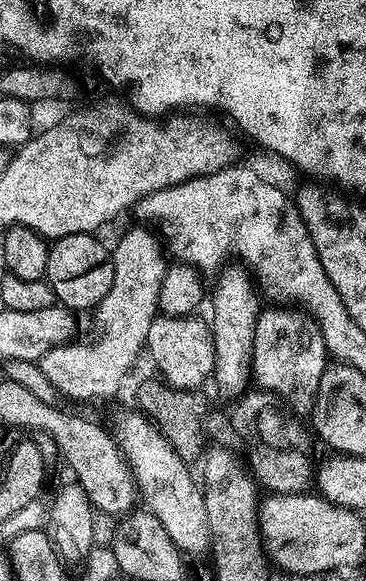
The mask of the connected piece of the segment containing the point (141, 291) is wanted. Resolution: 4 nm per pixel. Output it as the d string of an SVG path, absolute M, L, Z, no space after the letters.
M137 226L131 232L125 232L117 245L112 245L113 281L111 290L107 290L104 298L97 303L93 324L97 327L94 340L70 342L62 347L51 350L44 358L43 367L47 378L51 378L62 397L70 396L73 400L105 400L113 396L125 384L137 355L142 355L145 348L147 330L151 330L151 322L158 316L159 286L163 282L163 274L167 267L167 256L163 251L160 239L148 227Z

